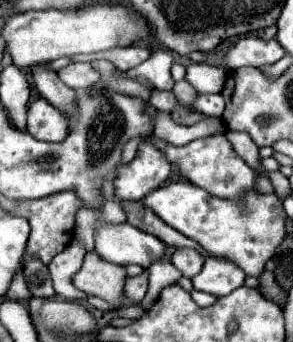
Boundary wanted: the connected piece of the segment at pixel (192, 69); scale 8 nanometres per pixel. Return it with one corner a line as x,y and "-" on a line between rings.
190,63
186,67
184,79
196,89
196,93
220,93
226,81
226,73
220,71
220,67
206,63

